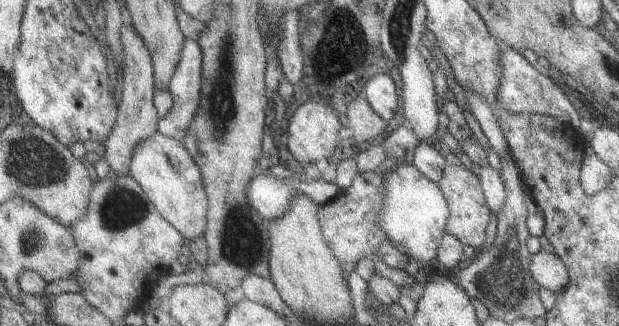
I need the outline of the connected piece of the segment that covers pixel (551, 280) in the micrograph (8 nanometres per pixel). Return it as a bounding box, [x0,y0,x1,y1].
[529,249,569,294]

